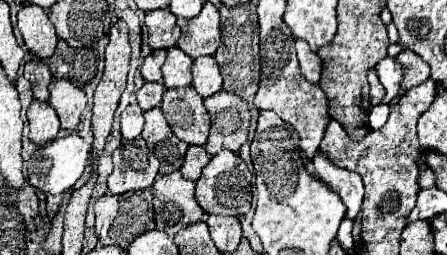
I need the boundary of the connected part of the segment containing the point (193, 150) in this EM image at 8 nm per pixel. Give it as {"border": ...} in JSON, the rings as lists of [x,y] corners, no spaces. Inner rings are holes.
{"border":[[[190,145],[188,151],[186,151],[186,157],[184,157],[184,165],[180,169],[180,173],[190,179],[190,181],[198,181],[200,179],[200,173],[202,169],[206,167],[206,163],[212,159],[212,155],[204,149],[204,147],[198,147],[198,145]]]}

